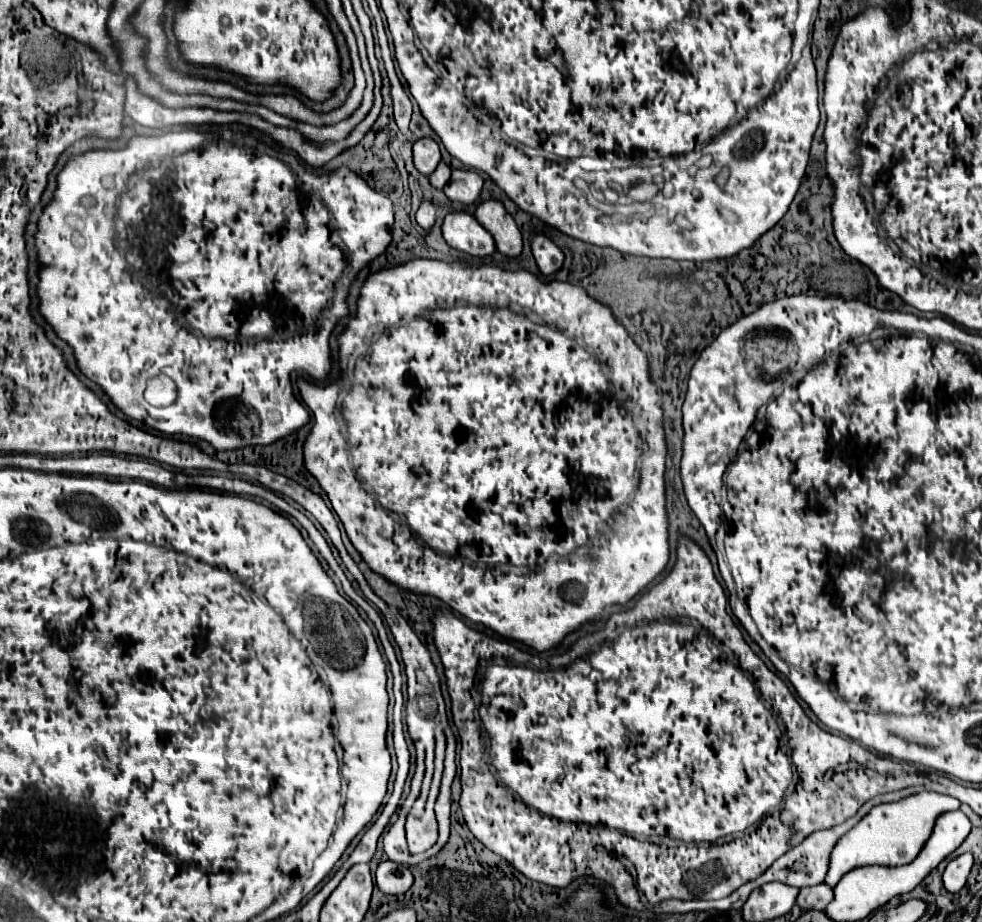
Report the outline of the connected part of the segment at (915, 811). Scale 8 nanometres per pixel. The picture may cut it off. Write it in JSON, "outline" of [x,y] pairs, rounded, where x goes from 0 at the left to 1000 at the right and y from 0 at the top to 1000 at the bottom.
{"outline":[[[939,858],[910,871],[892,873],[870,899],[866,899],[857,910],[853,910],[853,914],[849,916],[849,925],[845,927],[845,940],[839,958],[851,962],[859,947],[878,938],[925,938],[931,930],[935,930],[937,921],[945,912],[953,886],[971,877],[978,877],[976,867],[951,858]]]}

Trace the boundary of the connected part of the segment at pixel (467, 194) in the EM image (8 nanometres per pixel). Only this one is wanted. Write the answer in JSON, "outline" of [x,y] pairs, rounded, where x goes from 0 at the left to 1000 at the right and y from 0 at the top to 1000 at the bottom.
{"outline":[[[464,183],[460,185],[460,194],[456,196],[456,201],[452,203],[452,211],[458,218],[481,222],[491,209],[491,198],[493,196],[485,185]]]}

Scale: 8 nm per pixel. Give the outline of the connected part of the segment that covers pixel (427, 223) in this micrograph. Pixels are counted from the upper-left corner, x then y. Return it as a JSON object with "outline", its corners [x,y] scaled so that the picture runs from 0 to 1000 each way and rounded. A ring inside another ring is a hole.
{"outline":[[[432,218],[432,220],[428,222],[428,227],[424,229],[424,242],[426,242],[432,251],[436,251],[436,248],[442,244],[442,238],[444,238],[444,225],[442,225],[440,220]]]}

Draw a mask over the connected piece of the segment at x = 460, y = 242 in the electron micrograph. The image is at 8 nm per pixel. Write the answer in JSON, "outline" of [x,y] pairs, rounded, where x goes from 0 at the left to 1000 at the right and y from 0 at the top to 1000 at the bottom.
{"outline":[[[475,229],[456,231],[450,251],[458,268],[483,279],[497,279],[505,270],[499,253],[489,242],[485,242],[483,233]]]}

